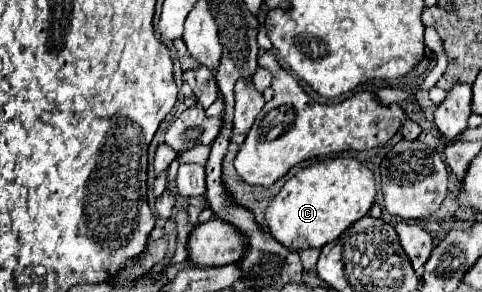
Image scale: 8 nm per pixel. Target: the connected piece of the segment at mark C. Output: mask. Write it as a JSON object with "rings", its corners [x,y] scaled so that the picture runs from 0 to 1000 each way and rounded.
{"rings":[[[724,534],[674,541],[620,582],[591,623],[587,651],[558,699],[550,753],[566,815],[587,842],[612,856],[670,849],[770,719],[778,699],[778,664],[782,623],[757,562]]]}

